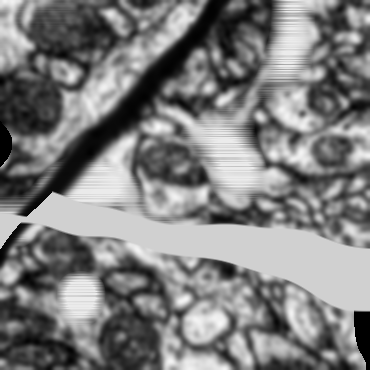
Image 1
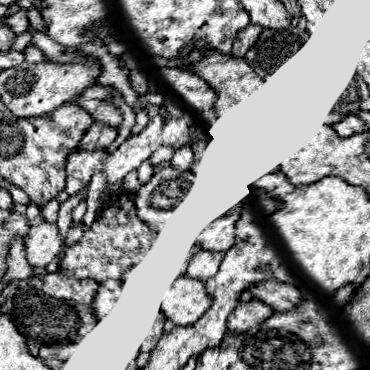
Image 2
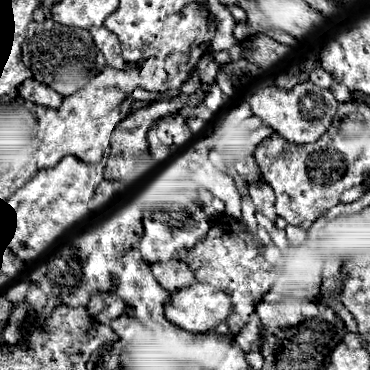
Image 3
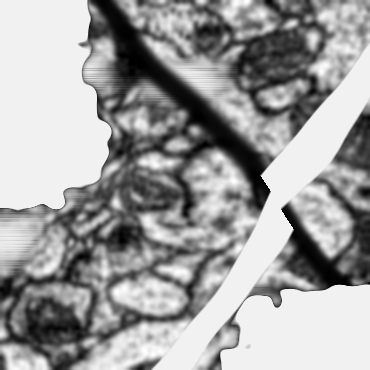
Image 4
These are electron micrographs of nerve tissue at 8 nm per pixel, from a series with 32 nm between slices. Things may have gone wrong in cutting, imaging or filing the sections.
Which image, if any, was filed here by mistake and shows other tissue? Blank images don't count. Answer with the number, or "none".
none

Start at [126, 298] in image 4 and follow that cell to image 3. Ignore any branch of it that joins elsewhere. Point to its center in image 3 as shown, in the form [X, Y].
[200, 309]

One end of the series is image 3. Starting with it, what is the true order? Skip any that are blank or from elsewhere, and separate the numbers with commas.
3, 2, 1, 4

